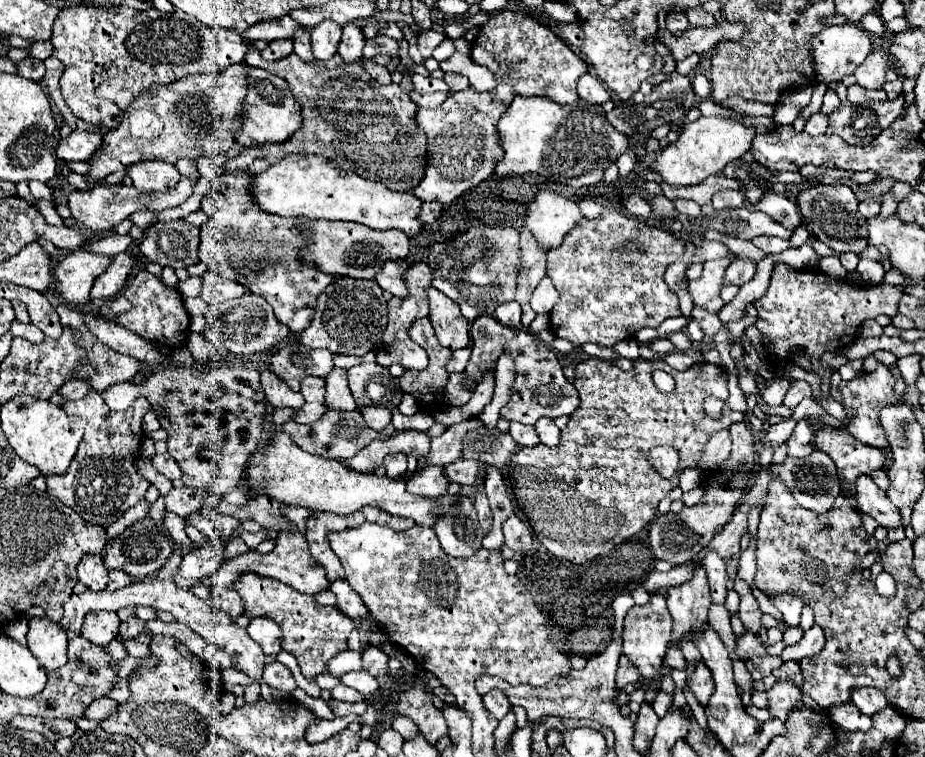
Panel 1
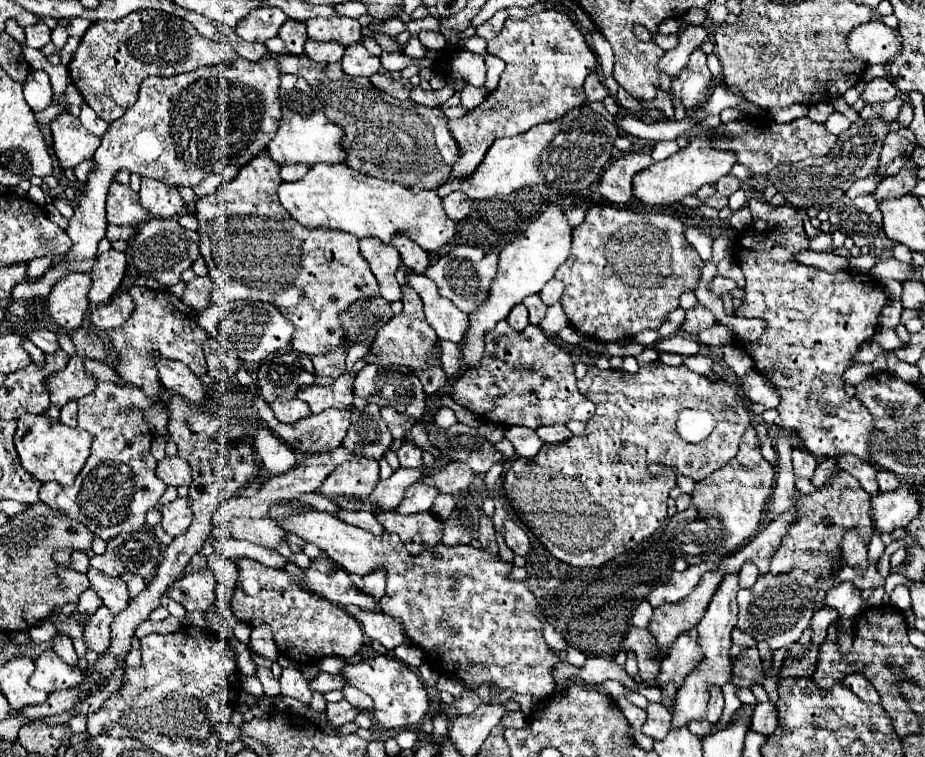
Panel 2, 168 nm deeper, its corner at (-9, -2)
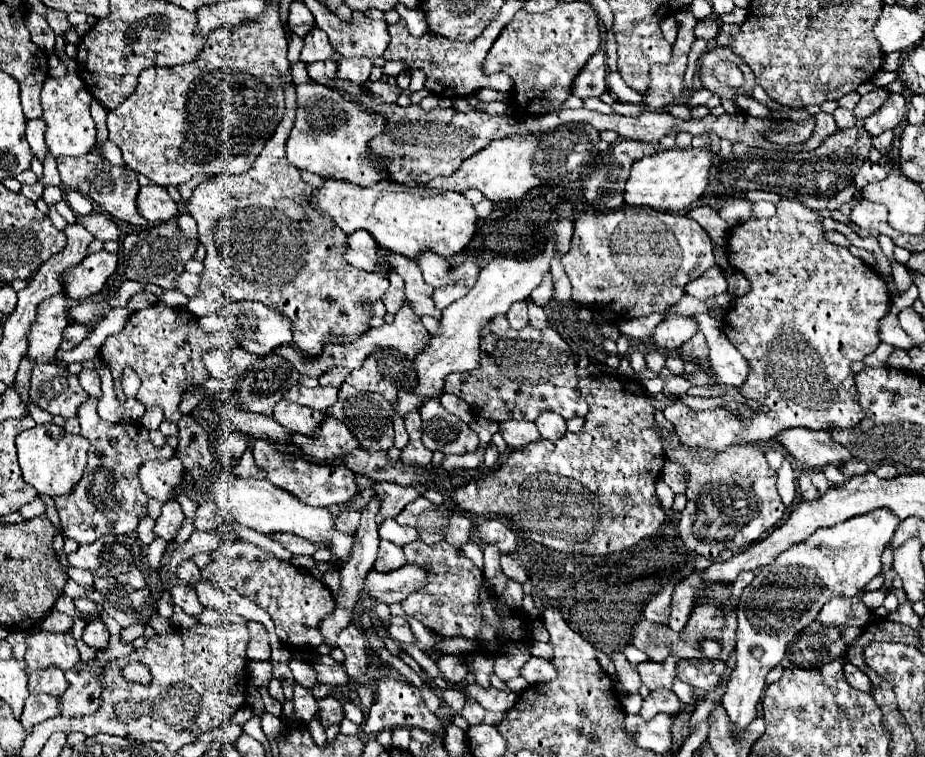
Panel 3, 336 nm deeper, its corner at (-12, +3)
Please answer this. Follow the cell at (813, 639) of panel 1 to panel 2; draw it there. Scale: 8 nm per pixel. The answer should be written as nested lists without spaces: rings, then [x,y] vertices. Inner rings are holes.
[[[821,607],[815,611],[813,619],[811,619],[811,627],[813,627],[813,641],[811,645],[813,647],[819,647],[823,643],[827,635],[827,629],[831,625],[831,621],[837,619],[837,611],[835,609],[829,609],[829,607]]]

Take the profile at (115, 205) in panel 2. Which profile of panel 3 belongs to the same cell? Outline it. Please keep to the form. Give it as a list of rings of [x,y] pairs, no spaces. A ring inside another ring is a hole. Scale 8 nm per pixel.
[[[88,152],[78,158],[56,158],[58,172],[62,178],[62,184],[66,188],[82,192],[86,198],[96,202],[104,212],[108,212],[112,218],[118,218],[122,222],[128,222],[132,226],[146,226],[146,218],[142,218],[136,210],[136,194],[138,194],[138,180],[136,172],[130,168],[114,166],[106,158],[102,158],[98,152]]]

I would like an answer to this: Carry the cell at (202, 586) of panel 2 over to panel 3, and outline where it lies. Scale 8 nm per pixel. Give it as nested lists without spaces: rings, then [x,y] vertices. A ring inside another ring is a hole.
[[[186,584],[174,586],[170,594],[172,594],[172,602],[174,602],[176,606],[180,606],[188,616],[198,618],[198,616],[200,616],[200,612],[204,610],[204,606],[198,602],[196,590],[194,590],[192,586],[186,586]]]

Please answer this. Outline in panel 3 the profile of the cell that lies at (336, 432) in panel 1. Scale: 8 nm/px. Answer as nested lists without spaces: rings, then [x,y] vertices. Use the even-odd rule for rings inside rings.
[[[344,382],[338,388],[338,400],[326,410],[326,416],[340,418],[346,424],[346,428],[352,430],[352,434],[358,438],[360,446],[366,450],[380,452],[380,450],[388,450],[394,446],[394,432],[392,432],[394,406],[376,392],[360,392],[348,382]]]

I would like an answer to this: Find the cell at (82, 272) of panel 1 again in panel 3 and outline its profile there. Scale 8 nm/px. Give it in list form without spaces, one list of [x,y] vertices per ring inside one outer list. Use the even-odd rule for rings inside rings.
[[[56,294],[38,304],[36,320],[30,326],[26,358],[36,364],[50,364],[62,342],[62,332],[70,324],[66,318],[64,294]]]

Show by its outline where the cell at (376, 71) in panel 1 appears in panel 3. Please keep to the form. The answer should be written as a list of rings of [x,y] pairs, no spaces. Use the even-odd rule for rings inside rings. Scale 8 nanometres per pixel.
[[[380,80],[378,82],[370,82],[368,86],[370,86],[370,94],[372,96],[376,96],[386,103],[396,103],[398,95],[396,94],[395,86],[380,82]]]

